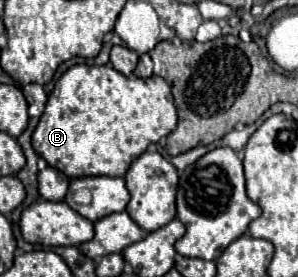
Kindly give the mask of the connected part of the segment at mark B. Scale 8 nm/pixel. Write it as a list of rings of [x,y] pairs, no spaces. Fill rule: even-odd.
[[[77,64],[73,68],[69,68],[57,82],[55,82],[55,88],[53,92],[49,94],[49,100],[45,104],[45,112],[33,132],[33,150],[55,170],[61,170],[65,176],[69,178],[83,178],[83,176],[125,176],[125,172],[129,170],[129,166],[147,150],[149,144],[155,144],[159,142],[161,136],[167,136],[175,130],[177,126],[177,110],[175,110],[175,104],[173,104],[173,94],[171,94],[171,88],[169,84],[159,78],[159,76],[149,76],[149,78],[127,78],[123,76],[121,72],[117,72],[113,66],[105,64],[105,66],[87,66],[87,64]]]

